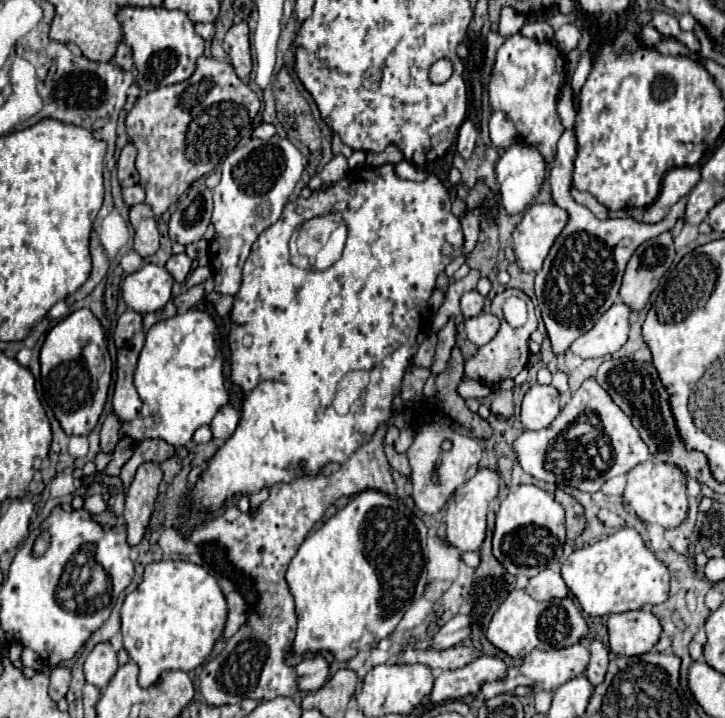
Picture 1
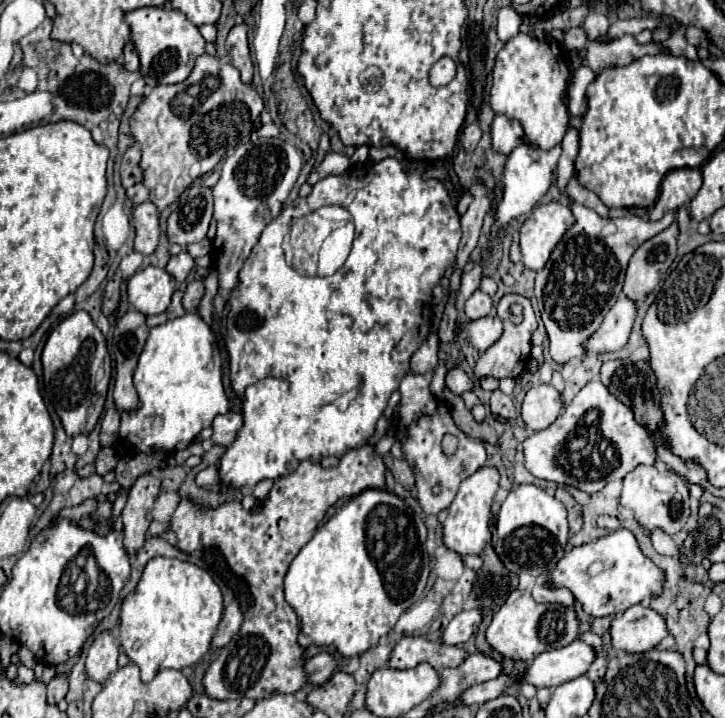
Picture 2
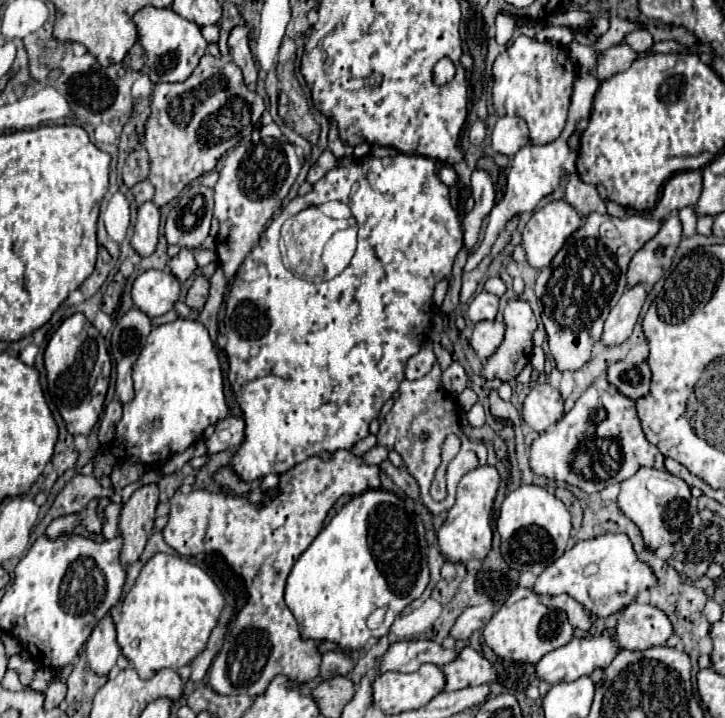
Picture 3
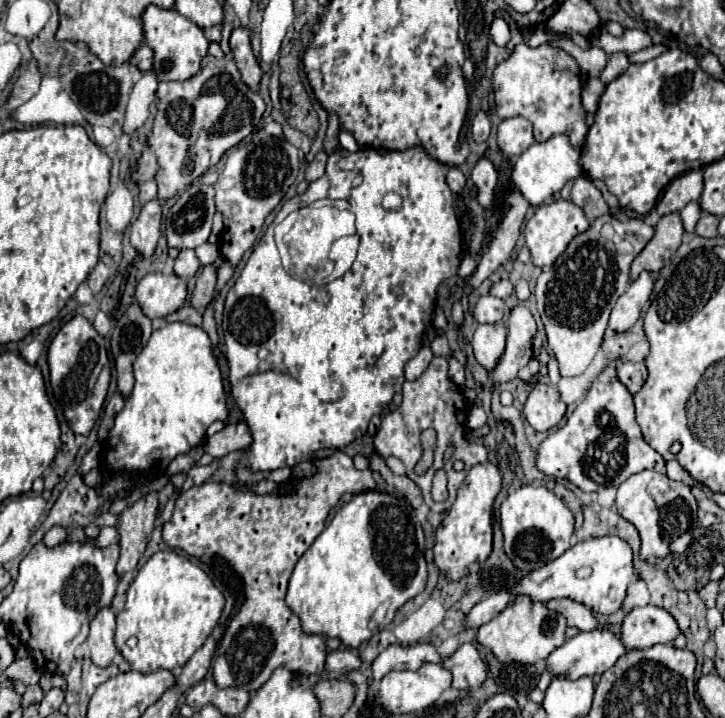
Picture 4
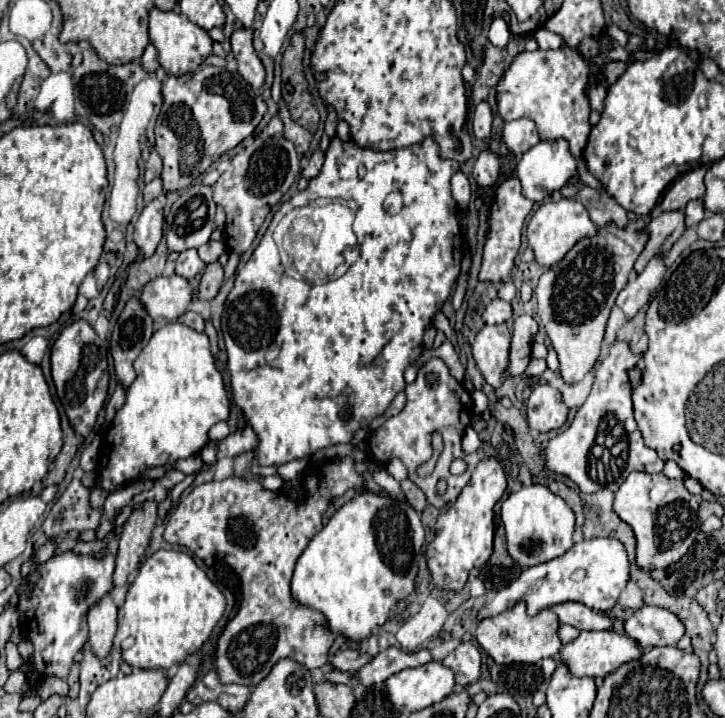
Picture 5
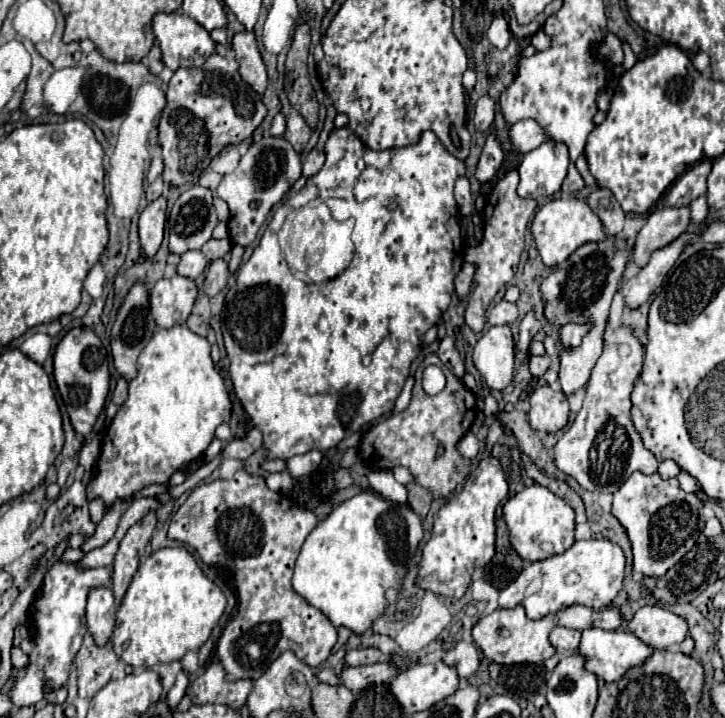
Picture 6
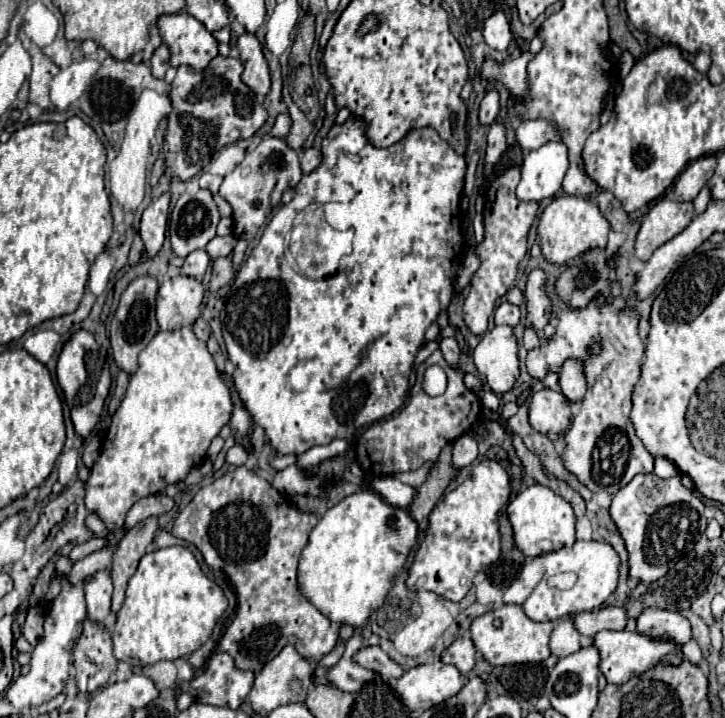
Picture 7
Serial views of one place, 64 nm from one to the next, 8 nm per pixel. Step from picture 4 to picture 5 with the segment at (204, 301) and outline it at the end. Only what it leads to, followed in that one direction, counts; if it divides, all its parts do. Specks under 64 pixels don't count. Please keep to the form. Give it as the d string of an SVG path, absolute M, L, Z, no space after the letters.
M218 262L206 264L206 270L202 274L200 288L198 288L198 298L200 300L212 300L218 294L222 282L224 282L224 268L222 268L222 264L218 264Z

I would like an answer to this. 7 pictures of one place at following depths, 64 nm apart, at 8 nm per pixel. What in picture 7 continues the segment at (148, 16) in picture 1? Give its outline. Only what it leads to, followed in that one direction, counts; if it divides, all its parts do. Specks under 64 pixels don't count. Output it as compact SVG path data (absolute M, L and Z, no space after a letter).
M186 12L160 16L158 32L170 50L170 66L174 68L186 64L200 70L218 54L216 38Z

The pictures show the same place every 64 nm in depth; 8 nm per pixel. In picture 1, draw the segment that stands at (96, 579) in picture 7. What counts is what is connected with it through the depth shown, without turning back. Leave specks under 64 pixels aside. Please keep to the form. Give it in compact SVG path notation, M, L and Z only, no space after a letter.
M108 642L98 644L84 662L86 682L96 686L98 690L104 690L112 680L112 676L116 674L116 668L118 668L118 660L116 660L114 648Z

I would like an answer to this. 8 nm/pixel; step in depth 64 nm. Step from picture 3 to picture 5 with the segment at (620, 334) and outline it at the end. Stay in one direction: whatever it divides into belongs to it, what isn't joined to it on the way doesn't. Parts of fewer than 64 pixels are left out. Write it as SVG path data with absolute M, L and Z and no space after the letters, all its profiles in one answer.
M654 256L642 270L642 274L638 274L634 280L626 284L626 288L620 292L616 300L616 306L622 308L626 320L632 320L638 314L638 310L644 304L648 304L648 300L661 285L664 272L666 272L664 260L660 256Z

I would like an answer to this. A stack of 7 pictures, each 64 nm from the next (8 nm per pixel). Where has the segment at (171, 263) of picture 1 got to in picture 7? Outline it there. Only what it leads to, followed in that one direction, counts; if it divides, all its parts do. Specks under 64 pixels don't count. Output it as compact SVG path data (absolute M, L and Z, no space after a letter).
M196 250L196 252L192 252L192 254L188 254L184 258L180 274L200 280L204 276L204 272L206 272L208 266L210 266L210 256L204 250Z

